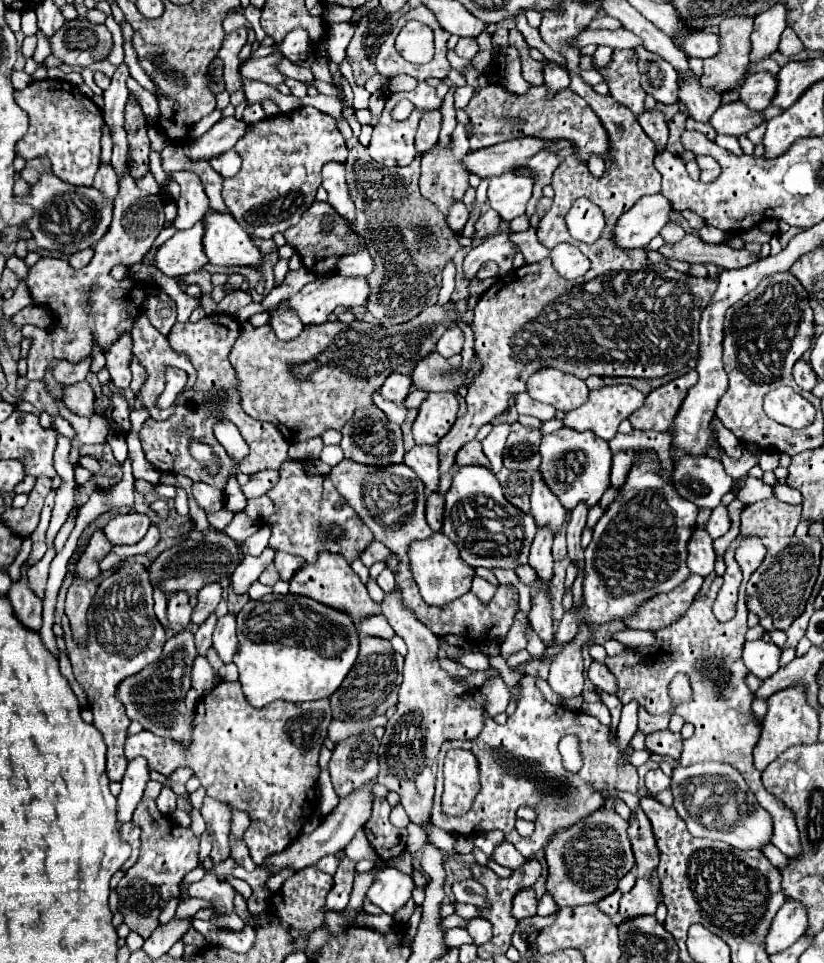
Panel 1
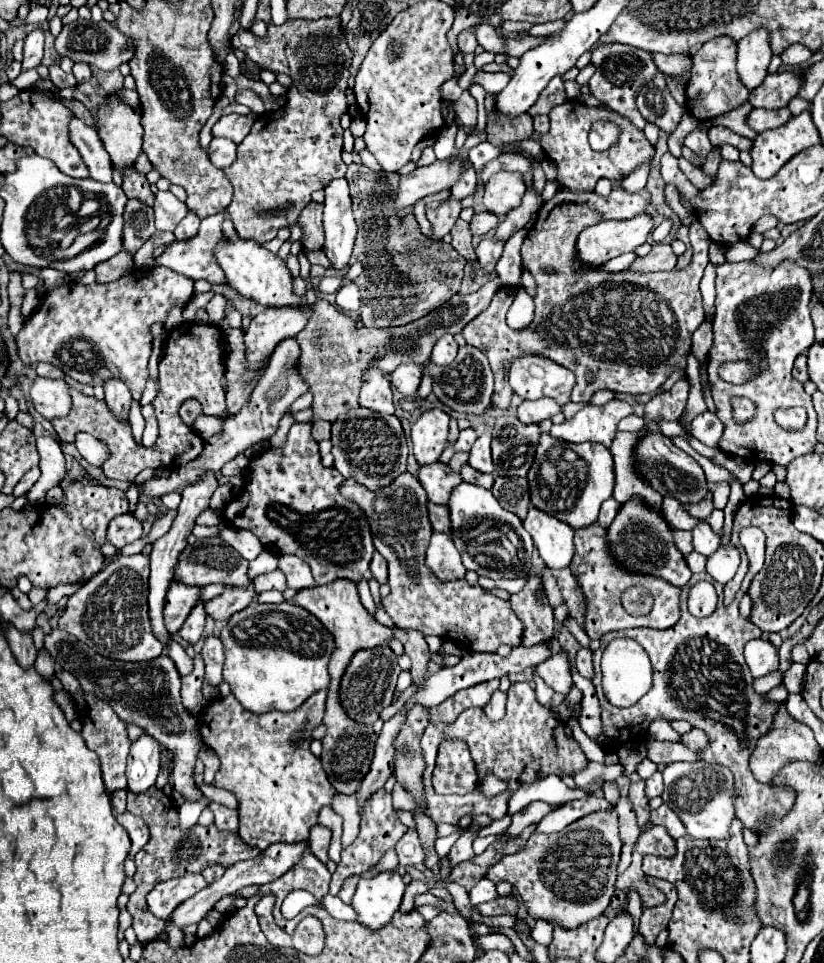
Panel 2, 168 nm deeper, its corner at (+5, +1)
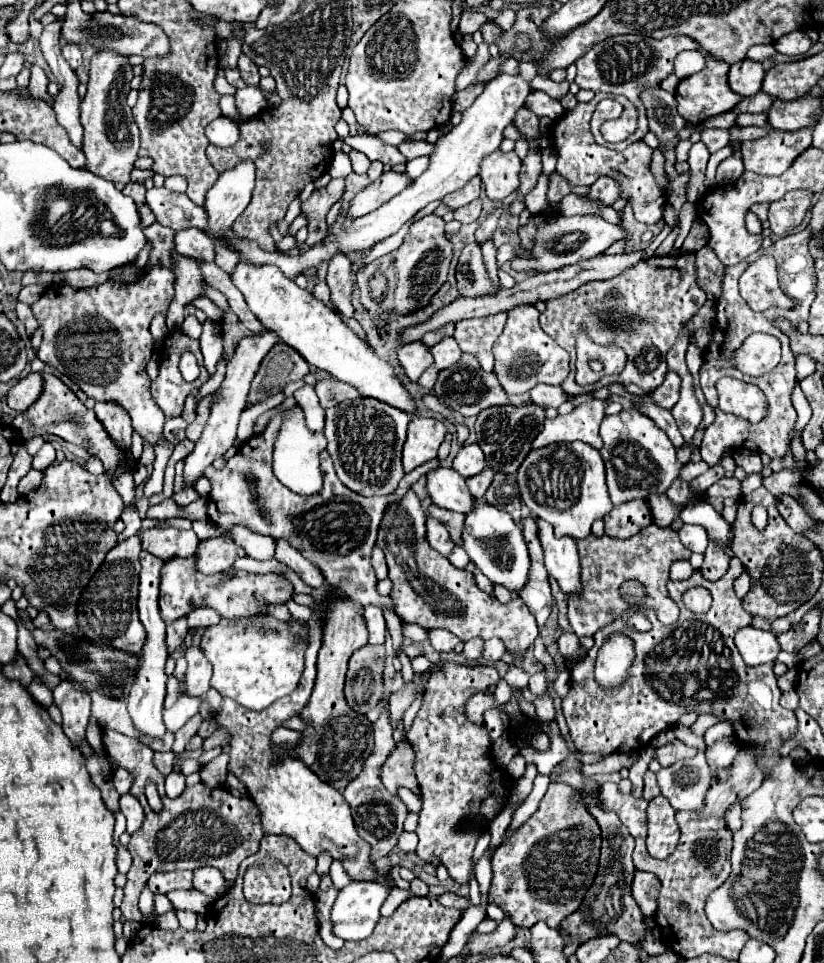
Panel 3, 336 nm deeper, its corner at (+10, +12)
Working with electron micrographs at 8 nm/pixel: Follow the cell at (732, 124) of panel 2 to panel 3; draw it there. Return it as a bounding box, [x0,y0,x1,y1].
[736,114,766,126]

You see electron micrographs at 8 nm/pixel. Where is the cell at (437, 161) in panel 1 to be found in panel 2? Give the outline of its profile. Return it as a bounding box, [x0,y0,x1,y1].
[427,197,461,243]

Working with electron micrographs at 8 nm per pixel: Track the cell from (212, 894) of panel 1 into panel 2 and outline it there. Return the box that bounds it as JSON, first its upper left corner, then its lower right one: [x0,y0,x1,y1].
[147,875,205,919]

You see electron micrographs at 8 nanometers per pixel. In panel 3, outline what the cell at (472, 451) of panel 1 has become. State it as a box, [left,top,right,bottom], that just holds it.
[466,468,492,498]

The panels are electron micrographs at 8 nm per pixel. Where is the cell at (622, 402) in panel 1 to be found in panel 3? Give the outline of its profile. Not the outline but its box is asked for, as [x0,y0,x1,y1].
[534,400,610,448]

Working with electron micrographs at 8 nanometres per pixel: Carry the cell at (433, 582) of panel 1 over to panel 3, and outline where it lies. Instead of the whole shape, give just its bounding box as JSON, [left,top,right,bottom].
[428,518,454,556]

